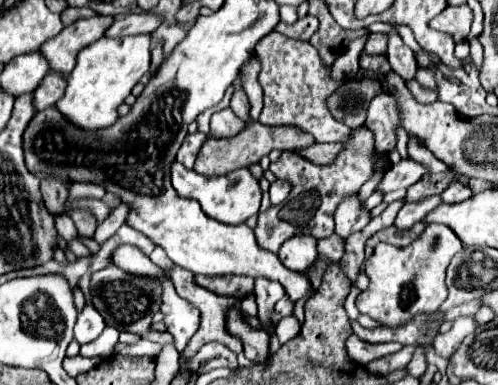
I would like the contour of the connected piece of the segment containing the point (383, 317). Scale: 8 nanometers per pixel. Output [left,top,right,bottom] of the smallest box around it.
[357,224,463,328]

